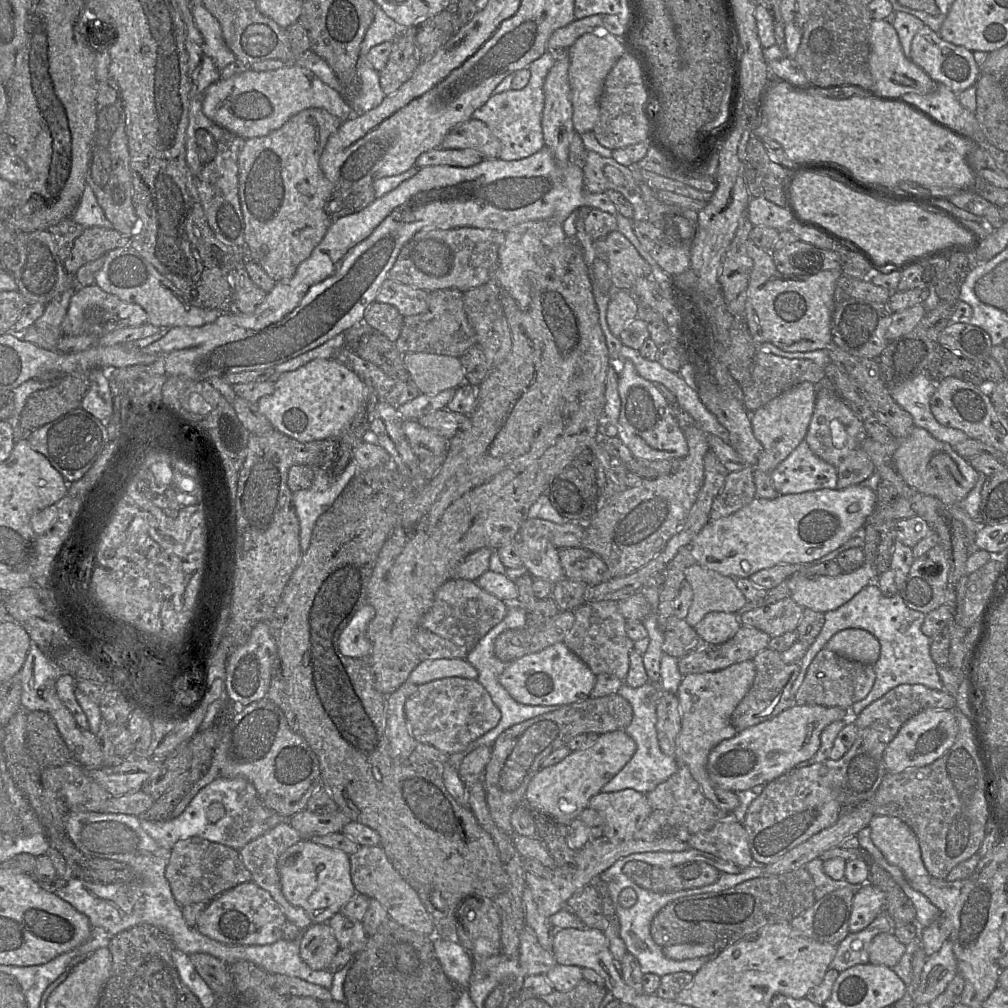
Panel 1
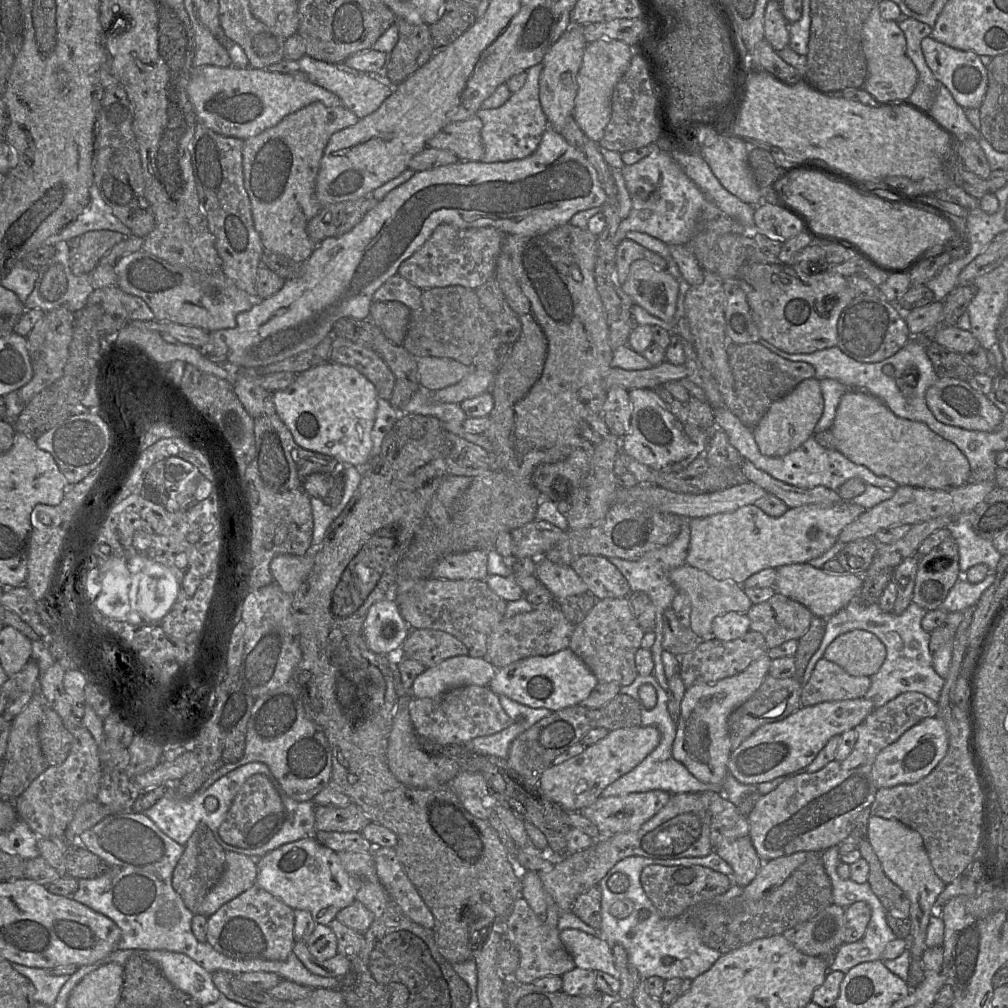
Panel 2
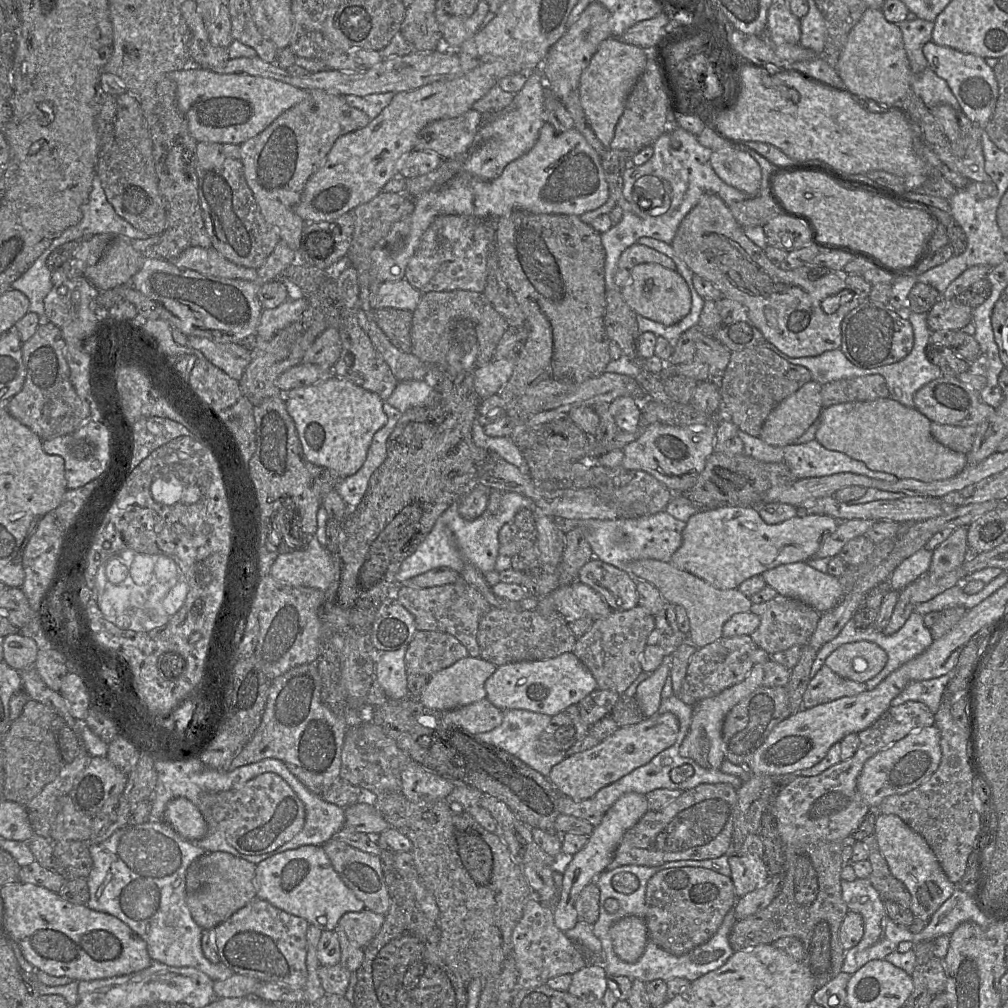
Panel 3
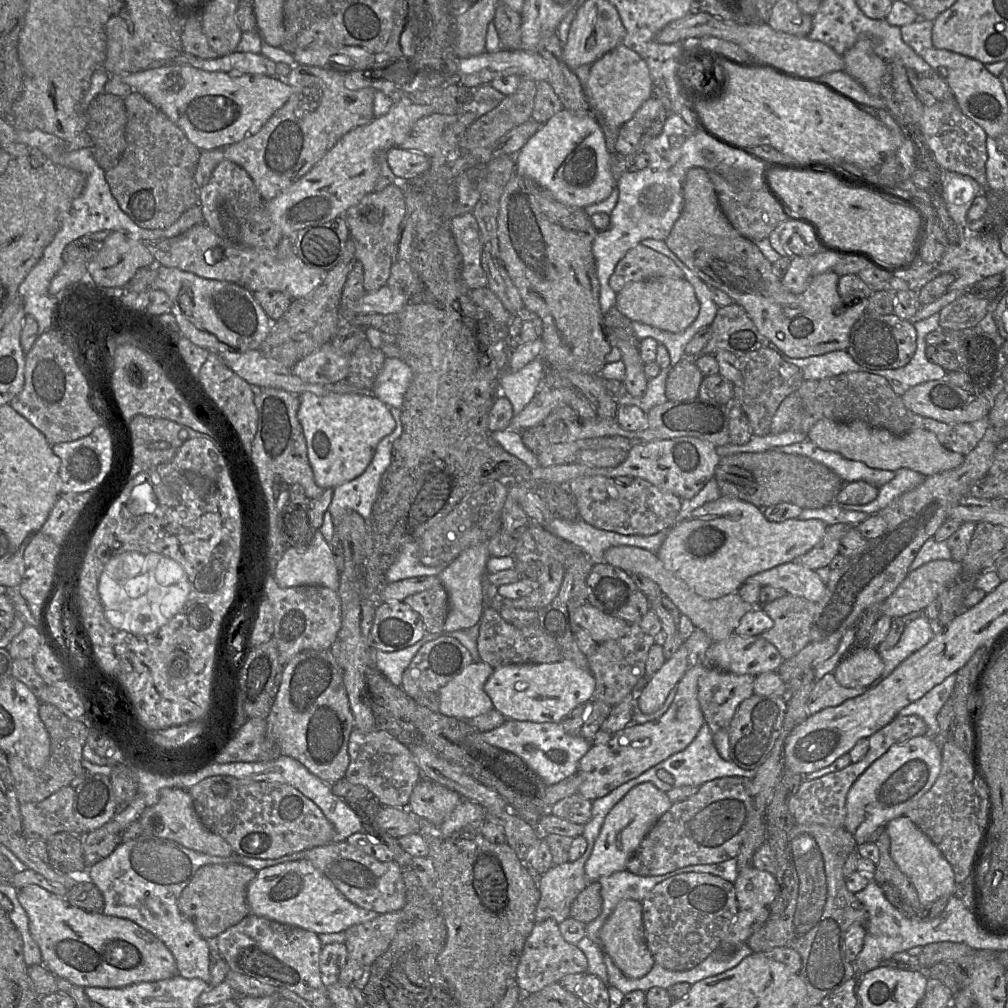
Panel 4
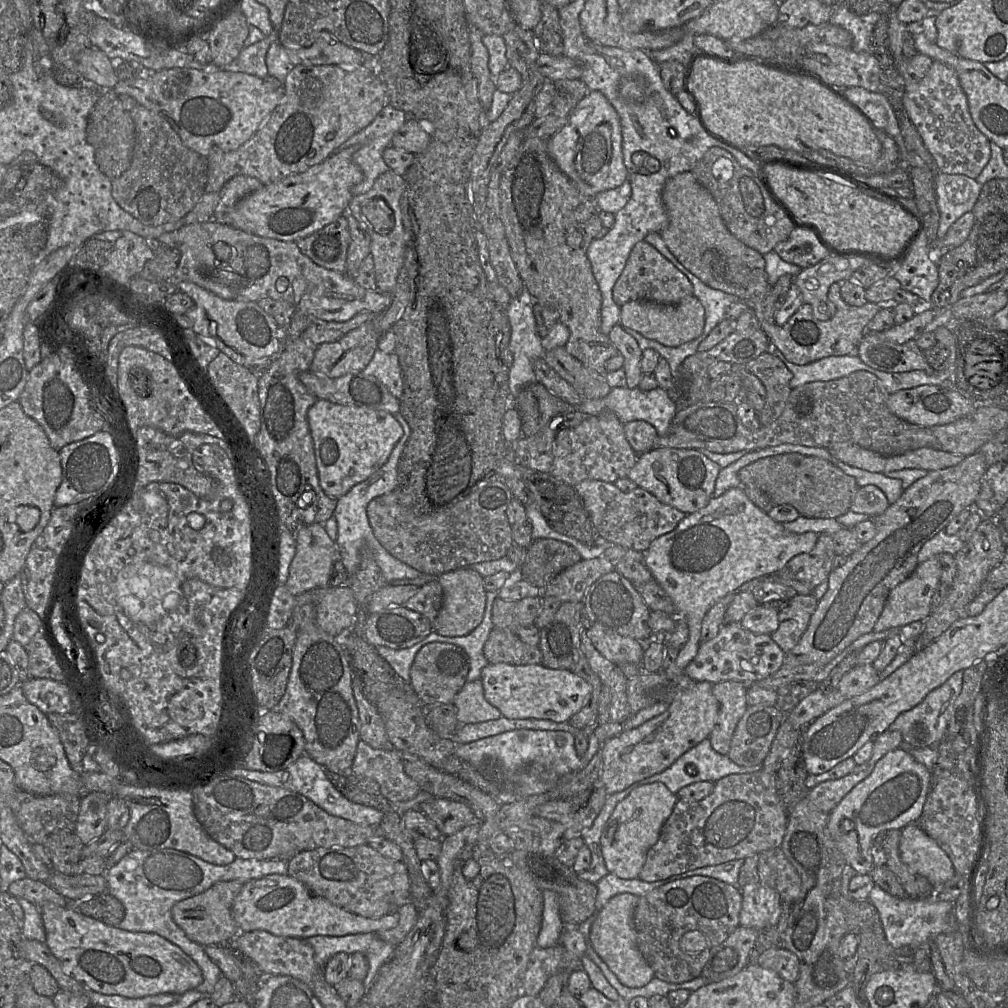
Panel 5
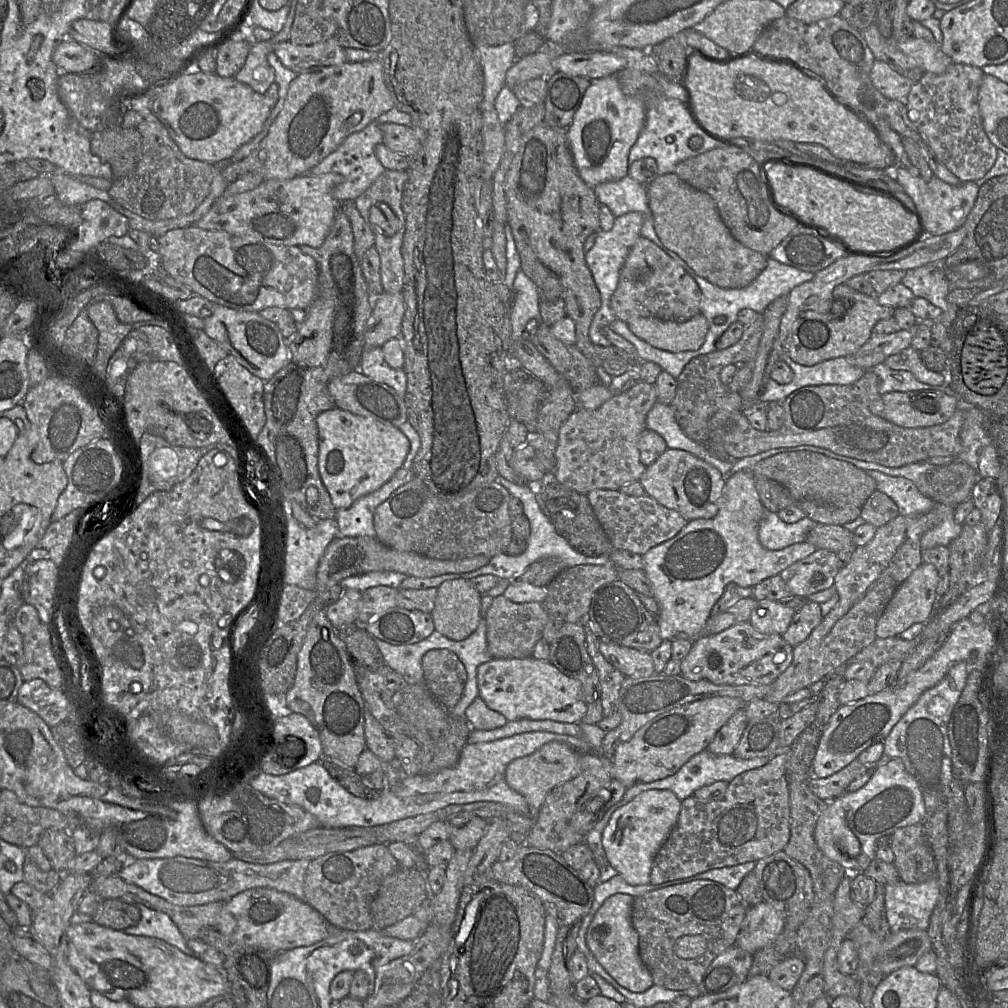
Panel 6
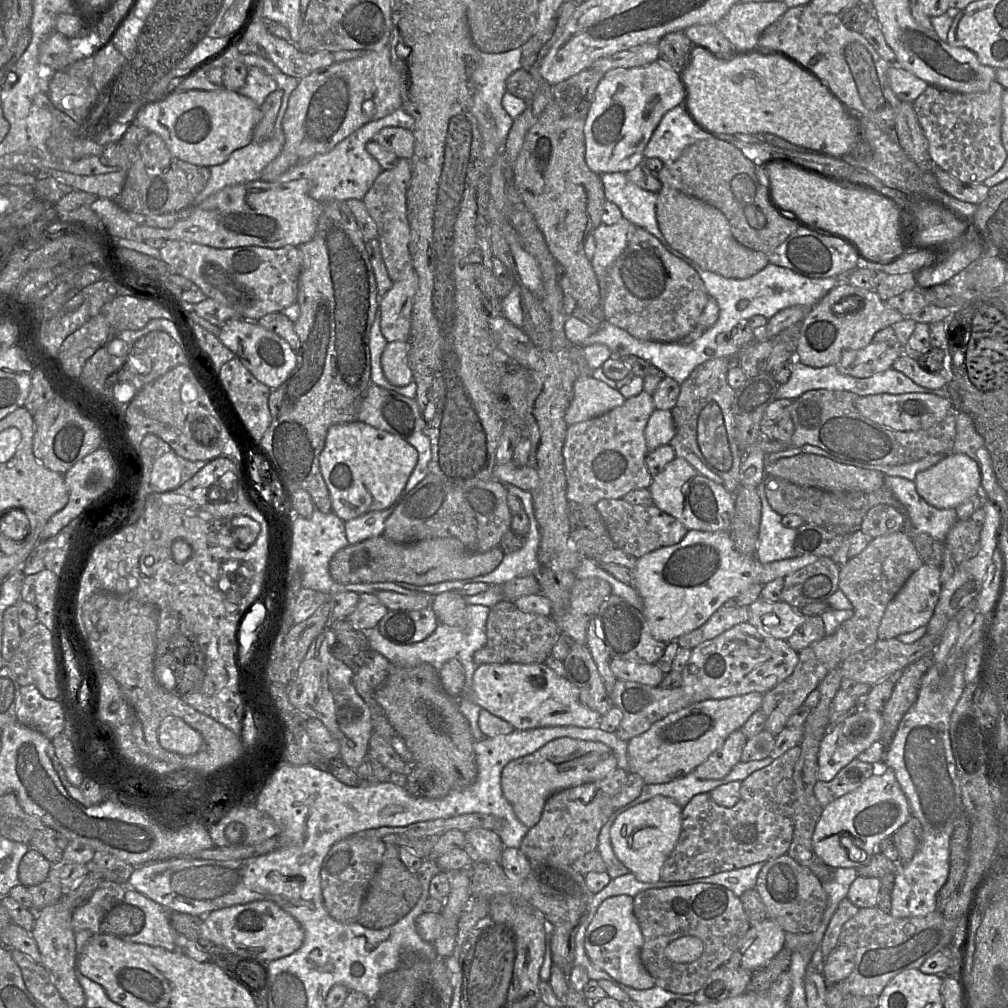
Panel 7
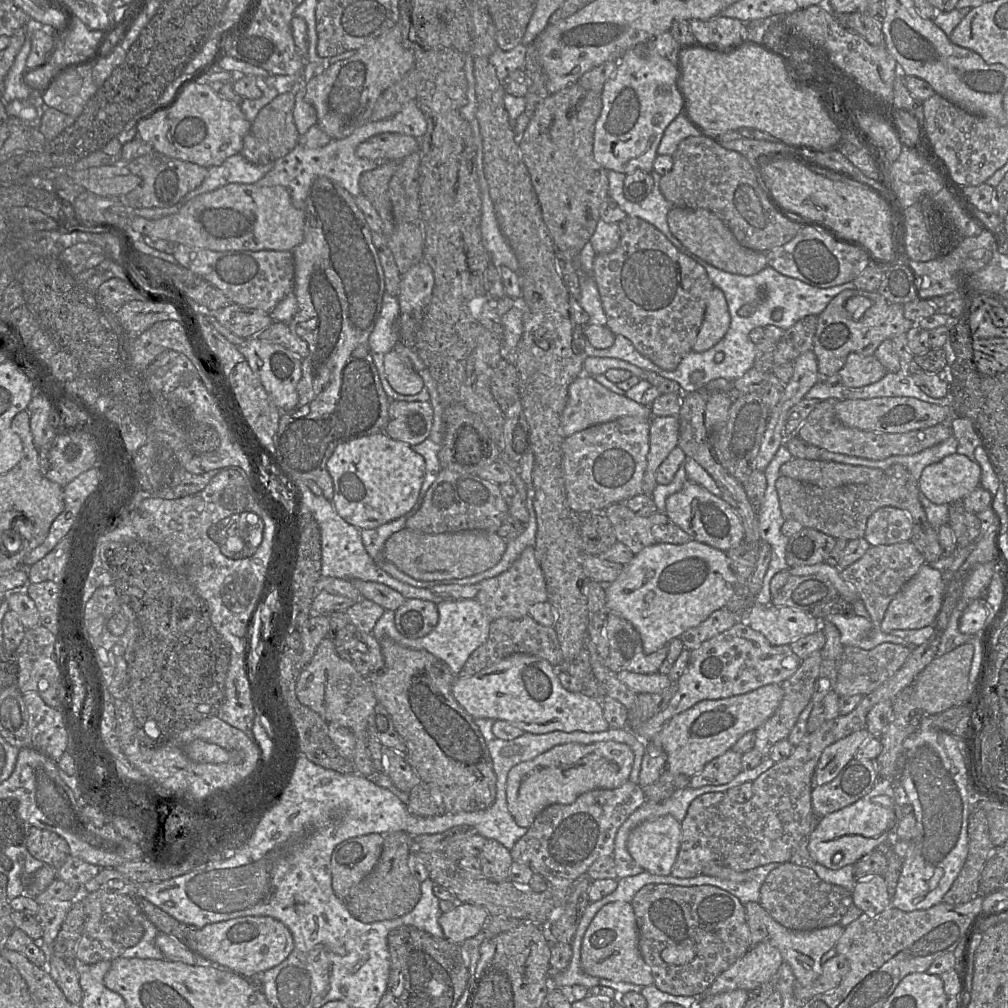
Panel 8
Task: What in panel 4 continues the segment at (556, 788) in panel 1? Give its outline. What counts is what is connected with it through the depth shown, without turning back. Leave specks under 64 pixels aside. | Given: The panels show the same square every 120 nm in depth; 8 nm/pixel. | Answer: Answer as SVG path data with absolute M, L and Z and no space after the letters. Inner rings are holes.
M703 664L688 668L676 686L673 702L659 719L629 724L613 734L607 743L591 747L578 764L577 774L581 775L582 784L577 794L590 801L602 798L691 744L705 723L698 701L698 679L705 667L709 666Z

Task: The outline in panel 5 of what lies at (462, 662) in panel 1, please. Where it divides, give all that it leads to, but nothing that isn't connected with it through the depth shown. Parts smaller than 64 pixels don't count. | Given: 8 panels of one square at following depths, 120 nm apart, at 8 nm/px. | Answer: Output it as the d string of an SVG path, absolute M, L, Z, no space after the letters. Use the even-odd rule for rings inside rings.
M481 679L467 682L455 696L453 705L461 725L487 722L502 717L501 712L485 699Z

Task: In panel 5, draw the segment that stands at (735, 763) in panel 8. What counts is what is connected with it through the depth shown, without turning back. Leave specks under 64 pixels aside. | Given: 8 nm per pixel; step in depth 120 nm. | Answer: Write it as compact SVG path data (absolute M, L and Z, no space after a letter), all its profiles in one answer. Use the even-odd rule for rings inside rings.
M738 681L712 685L713 694L719 702L719 715L709 739L713 749L722 755L728 755L736 726L748 708L749 685Z

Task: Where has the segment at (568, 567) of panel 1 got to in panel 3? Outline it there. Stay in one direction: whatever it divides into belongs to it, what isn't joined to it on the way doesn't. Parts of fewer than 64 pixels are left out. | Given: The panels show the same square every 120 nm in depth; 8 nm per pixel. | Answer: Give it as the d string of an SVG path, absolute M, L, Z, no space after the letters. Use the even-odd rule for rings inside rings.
M597 558L580 569L578 580L597 592L612 610L625 611L638 605L635 579Z

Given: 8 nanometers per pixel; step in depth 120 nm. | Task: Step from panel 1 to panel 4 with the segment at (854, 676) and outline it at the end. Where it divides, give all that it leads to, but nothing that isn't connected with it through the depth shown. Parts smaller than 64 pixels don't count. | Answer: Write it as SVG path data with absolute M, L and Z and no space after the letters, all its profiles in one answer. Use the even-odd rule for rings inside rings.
M827 673L814 683L806 704L807 715L811 716L825 708L838 706L848 699L864 694L867 689L843 687L833 673Z

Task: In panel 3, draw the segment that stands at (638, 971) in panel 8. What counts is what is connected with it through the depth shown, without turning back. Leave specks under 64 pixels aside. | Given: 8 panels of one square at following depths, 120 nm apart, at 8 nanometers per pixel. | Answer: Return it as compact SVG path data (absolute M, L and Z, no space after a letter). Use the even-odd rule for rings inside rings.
M627 916L617 921L610 929L616 955L628 963L637 962L645 951L648 932L645 919Z

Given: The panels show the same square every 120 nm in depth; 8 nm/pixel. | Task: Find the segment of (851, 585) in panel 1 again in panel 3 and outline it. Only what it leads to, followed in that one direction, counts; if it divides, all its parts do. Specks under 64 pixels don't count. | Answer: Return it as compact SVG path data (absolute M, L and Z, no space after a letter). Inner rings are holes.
M796 562L784 564L761 574L766 586L775 589L779 595L799 599L813 607L819 613L833 609L843 598L844 591L838 577L822 573L807 564L807 562Z

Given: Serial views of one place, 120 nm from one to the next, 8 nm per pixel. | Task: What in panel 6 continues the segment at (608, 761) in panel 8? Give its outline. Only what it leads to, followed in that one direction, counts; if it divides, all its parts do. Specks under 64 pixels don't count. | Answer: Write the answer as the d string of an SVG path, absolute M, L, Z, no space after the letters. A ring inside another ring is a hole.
M549 742L534 753L511 761L505 770L507 785L527 802L529 815L536 817L547 793L554 787L572 780L581 772L581 755L567 744Z

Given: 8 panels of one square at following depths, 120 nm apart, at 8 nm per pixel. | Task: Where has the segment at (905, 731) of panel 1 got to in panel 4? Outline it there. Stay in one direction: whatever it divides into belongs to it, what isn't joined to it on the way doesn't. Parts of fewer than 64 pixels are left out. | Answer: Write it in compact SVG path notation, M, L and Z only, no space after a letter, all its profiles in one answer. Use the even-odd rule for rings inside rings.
M916 736L904 743L892 745L881 757L875 760L853 783L846 796L846 818L844 828L852 834L857 845L866 842L867 836L879 826L905 815L915 802L924 795L936 781L941 768L941 749L933 737Z

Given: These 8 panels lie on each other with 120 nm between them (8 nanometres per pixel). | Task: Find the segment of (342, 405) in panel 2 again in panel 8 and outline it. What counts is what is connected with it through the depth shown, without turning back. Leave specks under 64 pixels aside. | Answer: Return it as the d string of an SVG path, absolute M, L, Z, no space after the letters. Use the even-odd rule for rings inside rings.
M379 432L345 442L336 447L327 461L327 470L333 480L333 506L348 524L363 530L375 529L402 516L411 517L420 507L420 490L424 482L424 458L408 444Z

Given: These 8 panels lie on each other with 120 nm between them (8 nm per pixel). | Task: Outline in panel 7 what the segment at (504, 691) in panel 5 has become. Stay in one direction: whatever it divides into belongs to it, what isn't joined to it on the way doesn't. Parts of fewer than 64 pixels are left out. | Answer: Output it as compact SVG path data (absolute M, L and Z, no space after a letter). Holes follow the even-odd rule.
M495 663L479 665L469 698L482 709L524 731L545 727L597 727L601 716L579 700L579 689L558 676L545 663Z

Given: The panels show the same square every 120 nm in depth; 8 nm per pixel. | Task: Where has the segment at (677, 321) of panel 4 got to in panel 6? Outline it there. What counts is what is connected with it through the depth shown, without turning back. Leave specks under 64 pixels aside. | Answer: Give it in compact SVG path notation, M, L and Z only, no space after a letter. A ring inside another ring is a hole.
M701 312L685 322L638 317L627 325L640 339L653 347L670 352L699 349L708 331L707 319Z

